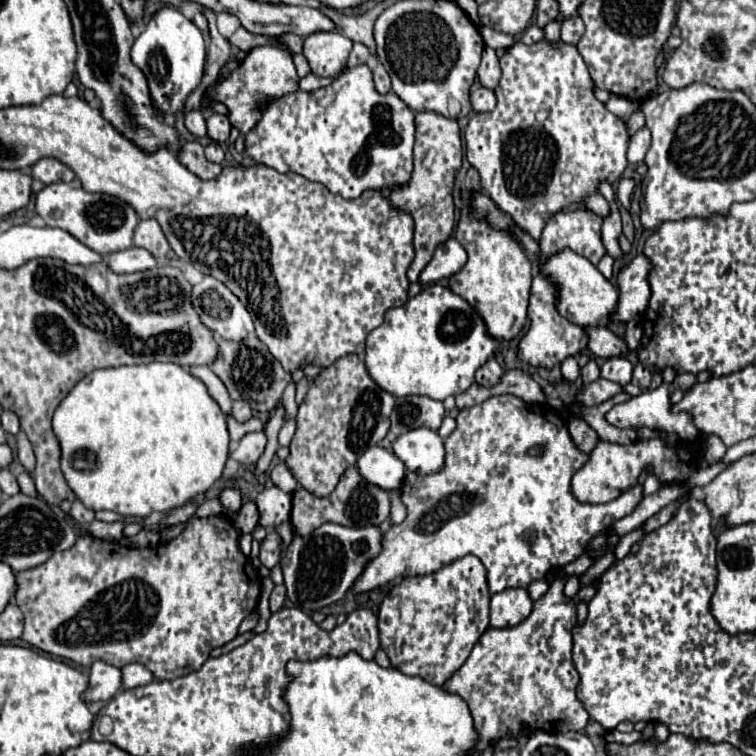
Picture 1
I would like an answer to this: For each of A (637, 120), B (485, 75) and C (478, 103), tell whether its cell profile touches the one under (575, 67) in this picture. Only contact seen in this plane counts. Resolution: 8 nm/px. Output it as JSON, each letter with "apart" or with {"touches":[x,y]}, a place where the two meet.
{"A":{"touches":[626,131]},"B":{"touches":[501,73]},"C":{"touches":[495,105]}}

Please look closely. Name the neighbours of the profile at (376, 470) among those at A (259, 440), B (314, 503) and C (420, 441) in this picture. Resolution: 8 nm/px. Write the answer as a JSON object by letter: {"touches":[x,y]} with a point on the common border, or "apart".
{"A":"apart","B":{"touches":[369,481]},"C":{"touches":[398,458]}}

